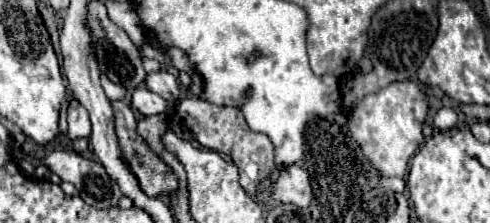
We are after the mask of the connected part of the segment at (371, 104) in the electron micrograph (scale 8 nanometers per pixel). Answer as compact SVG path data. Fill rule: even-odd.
M405 80L389 84L387 90L369 94L349 116L349 126L355 142L359 142L363 154L371 158L371 164L385 178L405 178L407 166L415 150L423 142L423 124L429 114L429 98L423 86Z

